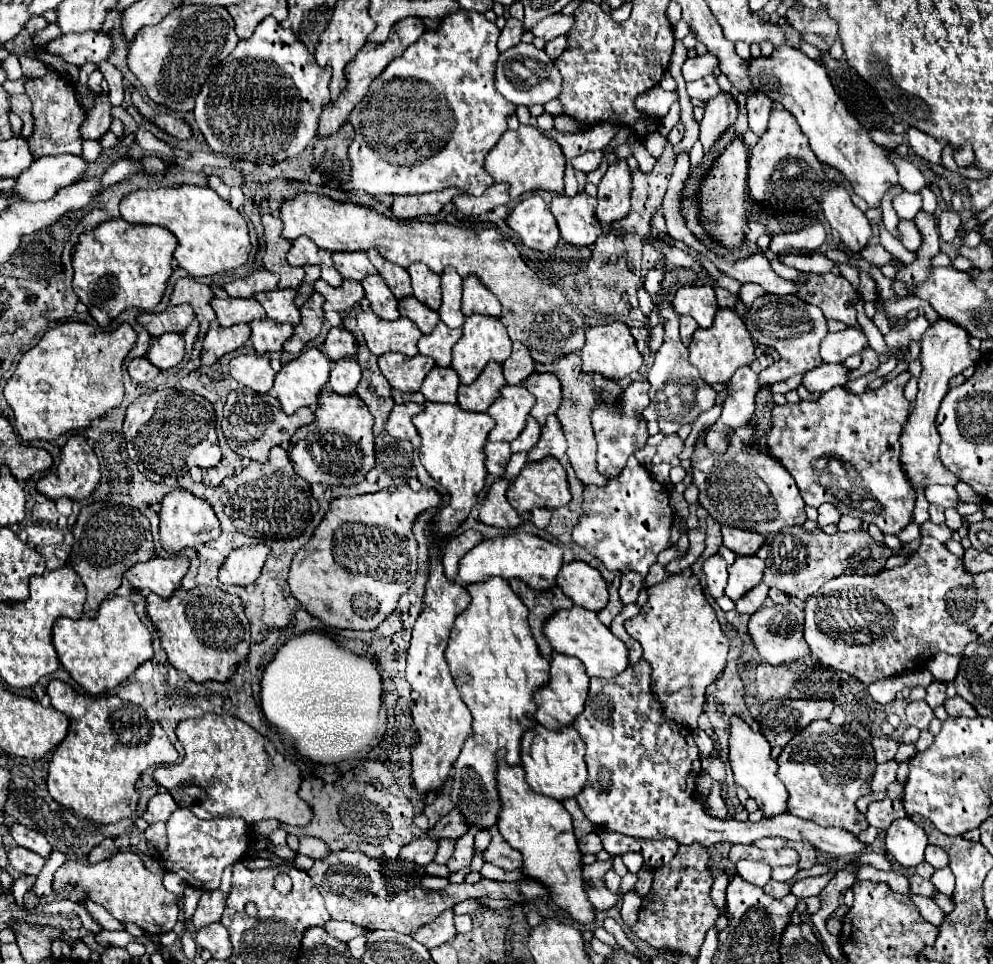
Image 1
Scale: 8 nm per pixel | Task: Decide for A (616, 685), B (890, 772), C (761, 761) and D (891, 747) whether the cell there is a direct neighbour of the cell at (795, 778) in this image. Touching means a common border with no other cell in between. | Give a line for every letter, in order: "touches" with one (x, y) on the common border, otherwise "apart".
A: touches (822, 825)
B: touches (871, 779)
C: touches (782, 784)
D: touches (873, 750)

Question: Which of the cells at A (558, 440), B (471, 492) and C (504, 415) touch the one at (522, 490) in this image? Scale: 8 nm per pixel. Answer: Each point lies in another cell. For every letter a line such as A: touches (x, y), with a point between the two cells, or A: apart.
A: touches (543, 457)
B: apart
C: apart

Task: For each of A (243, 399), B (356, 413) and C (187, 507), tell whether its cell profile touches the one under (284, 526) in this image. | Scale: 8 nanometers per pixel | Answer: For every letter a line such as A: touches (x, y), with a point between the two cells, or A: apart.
A: touches (268, 454)
B: touches (295, 471)
C: touches (215, 514)

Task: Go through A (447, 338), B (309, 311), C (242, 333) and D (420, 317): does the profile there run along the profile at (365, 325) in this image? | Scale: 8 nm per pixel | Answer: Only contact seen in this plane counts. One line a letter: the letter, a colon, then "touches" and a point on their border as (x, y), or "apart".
A: touches (418, 342)
B: apart
C: apart
D: touches (413, 323)

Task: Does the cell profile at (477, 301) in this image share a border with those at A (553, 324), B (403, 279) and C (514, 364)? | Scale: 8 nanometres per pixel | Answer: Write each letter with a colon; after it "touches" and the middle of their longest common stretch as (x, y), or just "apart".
A: touches (488, 289)
B: apart
C: apart

